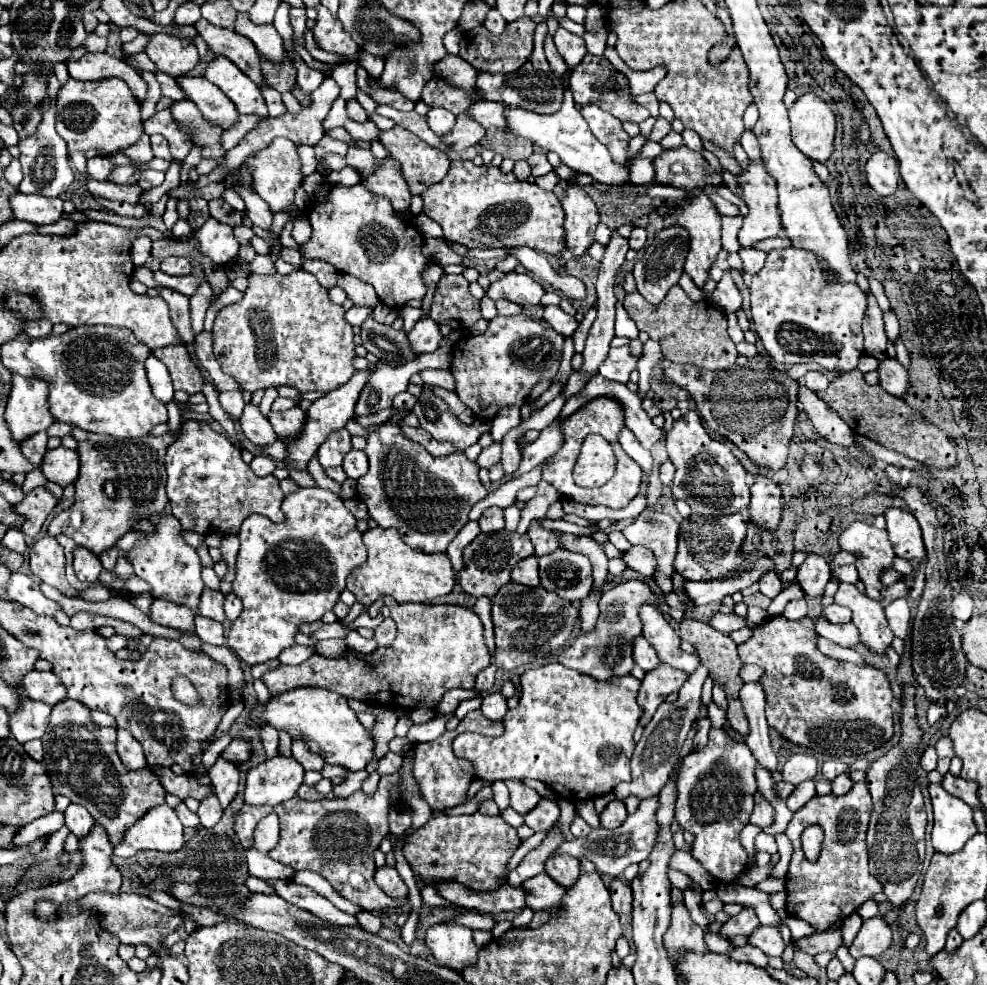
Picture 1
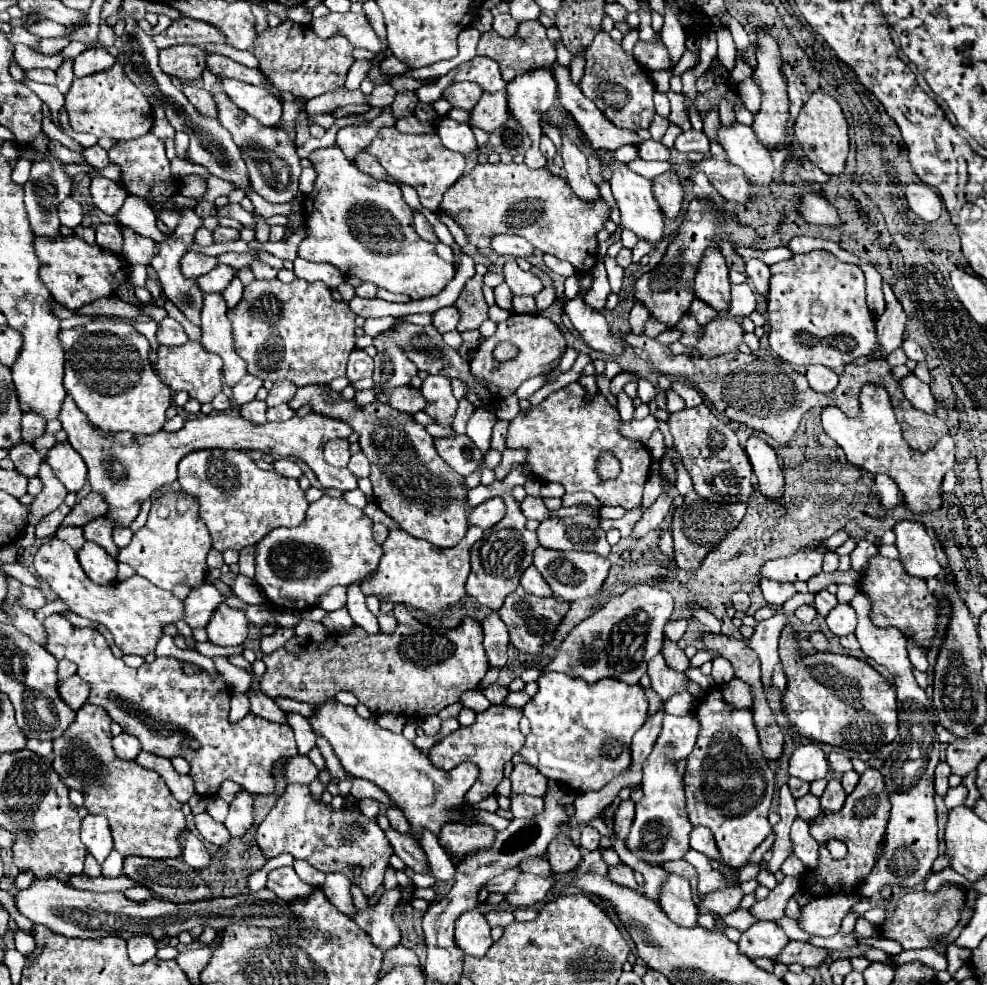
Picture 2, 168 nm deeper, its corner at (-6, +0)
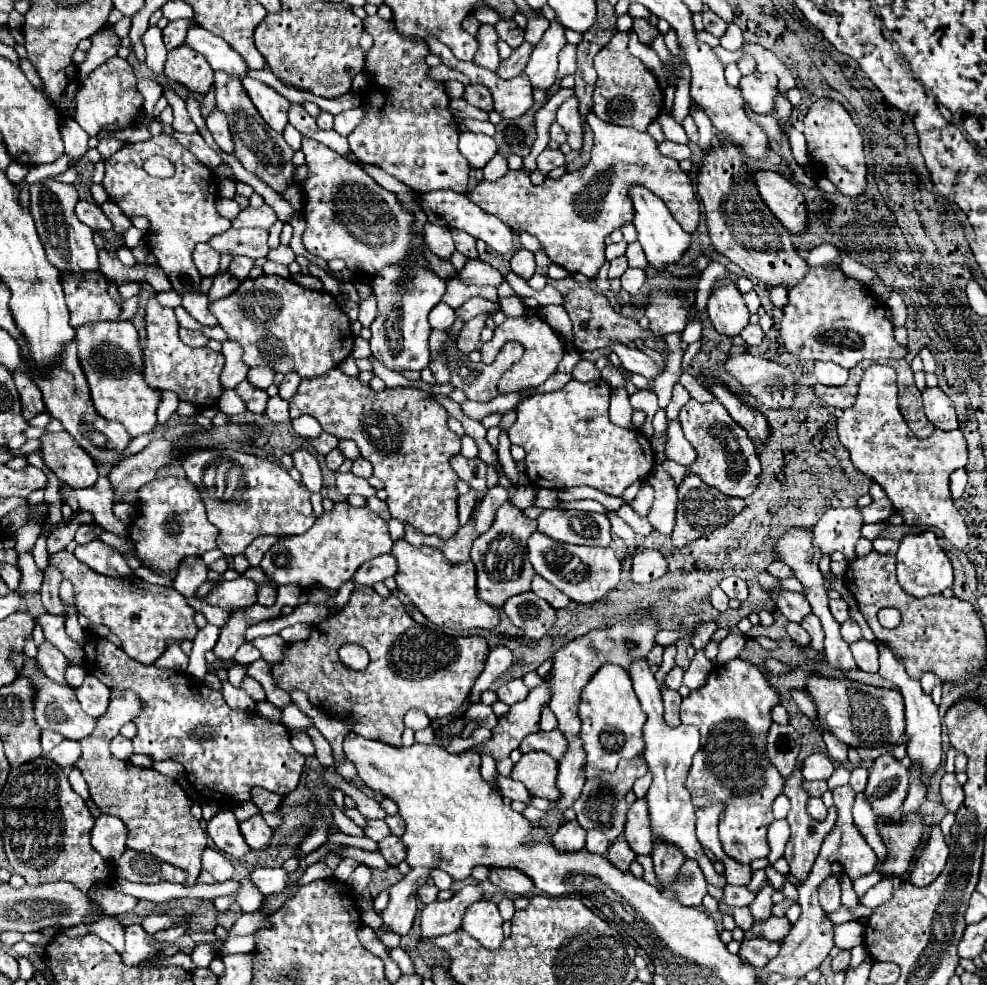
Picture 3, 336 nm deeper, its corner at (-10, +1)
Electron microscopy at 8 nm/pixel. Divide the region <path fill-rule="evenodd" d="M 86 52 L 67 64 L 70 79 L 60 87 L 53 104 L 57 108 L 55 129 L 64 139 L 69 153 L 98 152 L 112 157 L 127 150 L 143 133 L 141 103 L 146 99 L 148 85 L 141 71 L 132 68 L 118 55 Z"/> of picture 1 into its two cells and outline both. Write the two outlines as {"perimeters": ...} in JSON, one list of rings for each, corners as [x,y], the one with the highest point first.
{"perimeters":[[[[86,52],[79,59],[70,59],[67,64],[71,79],[82,82],[103,81],[103,79],[117,78],[127,83],[137,102],[142,103],[148,93],[148,85],[142,79],[141,71],[132,68],[118,55]]],[[[70,78],[60,87],[58,97],[53,104],[57,108],[55,129],[61,139],[64,139],[69,153],[85,154],[88,151],[96,151],[98,156],[112,157],[127,150],[142,136],[141,103],[137,102],[127,83],[122,79],[110,78],[103,81],[82,82]]]]}

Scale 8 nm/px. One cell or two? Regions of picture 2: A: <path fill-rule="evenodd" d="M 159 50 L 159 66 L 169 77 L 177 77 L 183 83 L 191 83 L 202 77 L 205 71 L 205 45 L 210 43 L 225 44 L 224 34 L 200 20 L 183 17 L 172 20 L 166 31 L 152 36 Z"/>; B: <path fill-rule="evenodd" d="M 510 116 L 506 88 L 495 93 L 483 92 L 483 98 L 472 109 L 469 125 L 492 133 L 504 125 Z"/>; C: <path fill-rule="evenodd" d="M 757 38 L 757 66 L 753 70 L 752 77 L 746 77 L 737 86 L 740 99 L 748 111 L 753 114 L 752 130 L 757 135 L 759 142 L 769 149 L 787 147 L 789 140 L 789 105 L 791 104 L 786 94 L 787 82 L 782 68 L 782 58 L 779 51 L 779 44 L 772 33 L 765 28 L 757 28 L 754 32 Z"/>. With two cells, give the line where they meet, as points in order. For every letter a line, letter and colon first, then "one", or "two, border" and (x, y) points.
A: two, border (203, 49), (196, 44), (182, 43), (159, 50)
B: one
C: two, border (752, 76), (760, 93), (759, 107), (753, 114)

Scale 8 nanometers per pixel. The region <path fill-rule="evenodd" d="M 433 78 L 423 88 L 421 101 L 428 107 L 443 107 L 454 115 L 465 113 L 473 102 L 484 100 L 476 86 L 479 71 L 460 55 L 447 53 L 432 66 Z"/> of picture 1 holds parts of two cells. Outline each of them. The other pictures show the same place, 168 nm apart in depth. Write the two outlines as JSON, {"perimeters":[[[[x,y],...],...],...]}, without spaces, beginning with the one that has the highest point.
{"perimeters":[[[[447,53],[432,66],[433,78],[442,79],[449,86],[468,95],[473,102],[484,100],[483,92],[476,86],[479,71],[460,55]]],[[[432,78],[423,88],[421,101],[426,103],[428,107],[443,107],[454,115],[465,113],[473,103],[473,100],[468,98],[468,95],[451,87],[442,79]]]]}

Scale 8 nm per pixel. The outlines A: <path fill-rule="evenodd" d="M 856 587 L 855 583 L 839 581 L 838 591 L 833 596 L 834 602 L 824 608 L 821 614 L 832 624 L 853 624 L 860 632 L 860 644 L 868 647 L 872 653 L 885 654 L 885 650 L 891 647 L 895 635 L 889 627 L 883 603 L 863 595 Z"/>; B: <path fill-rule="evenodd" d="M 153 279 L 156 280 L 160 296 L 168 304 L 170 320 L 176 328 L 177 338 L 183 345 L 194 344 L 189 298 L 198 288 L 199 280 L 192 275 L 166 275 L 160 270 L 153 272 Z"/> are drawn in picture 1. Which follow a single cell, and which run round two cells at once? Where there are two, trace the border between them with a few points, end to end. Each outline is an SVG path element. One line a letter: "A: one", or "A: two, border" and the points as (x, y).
A: two, border (832, 602), (845, 606), (851, 612), (851, 622)
B: two, border (159, 288), (171, 288), (189, 297)

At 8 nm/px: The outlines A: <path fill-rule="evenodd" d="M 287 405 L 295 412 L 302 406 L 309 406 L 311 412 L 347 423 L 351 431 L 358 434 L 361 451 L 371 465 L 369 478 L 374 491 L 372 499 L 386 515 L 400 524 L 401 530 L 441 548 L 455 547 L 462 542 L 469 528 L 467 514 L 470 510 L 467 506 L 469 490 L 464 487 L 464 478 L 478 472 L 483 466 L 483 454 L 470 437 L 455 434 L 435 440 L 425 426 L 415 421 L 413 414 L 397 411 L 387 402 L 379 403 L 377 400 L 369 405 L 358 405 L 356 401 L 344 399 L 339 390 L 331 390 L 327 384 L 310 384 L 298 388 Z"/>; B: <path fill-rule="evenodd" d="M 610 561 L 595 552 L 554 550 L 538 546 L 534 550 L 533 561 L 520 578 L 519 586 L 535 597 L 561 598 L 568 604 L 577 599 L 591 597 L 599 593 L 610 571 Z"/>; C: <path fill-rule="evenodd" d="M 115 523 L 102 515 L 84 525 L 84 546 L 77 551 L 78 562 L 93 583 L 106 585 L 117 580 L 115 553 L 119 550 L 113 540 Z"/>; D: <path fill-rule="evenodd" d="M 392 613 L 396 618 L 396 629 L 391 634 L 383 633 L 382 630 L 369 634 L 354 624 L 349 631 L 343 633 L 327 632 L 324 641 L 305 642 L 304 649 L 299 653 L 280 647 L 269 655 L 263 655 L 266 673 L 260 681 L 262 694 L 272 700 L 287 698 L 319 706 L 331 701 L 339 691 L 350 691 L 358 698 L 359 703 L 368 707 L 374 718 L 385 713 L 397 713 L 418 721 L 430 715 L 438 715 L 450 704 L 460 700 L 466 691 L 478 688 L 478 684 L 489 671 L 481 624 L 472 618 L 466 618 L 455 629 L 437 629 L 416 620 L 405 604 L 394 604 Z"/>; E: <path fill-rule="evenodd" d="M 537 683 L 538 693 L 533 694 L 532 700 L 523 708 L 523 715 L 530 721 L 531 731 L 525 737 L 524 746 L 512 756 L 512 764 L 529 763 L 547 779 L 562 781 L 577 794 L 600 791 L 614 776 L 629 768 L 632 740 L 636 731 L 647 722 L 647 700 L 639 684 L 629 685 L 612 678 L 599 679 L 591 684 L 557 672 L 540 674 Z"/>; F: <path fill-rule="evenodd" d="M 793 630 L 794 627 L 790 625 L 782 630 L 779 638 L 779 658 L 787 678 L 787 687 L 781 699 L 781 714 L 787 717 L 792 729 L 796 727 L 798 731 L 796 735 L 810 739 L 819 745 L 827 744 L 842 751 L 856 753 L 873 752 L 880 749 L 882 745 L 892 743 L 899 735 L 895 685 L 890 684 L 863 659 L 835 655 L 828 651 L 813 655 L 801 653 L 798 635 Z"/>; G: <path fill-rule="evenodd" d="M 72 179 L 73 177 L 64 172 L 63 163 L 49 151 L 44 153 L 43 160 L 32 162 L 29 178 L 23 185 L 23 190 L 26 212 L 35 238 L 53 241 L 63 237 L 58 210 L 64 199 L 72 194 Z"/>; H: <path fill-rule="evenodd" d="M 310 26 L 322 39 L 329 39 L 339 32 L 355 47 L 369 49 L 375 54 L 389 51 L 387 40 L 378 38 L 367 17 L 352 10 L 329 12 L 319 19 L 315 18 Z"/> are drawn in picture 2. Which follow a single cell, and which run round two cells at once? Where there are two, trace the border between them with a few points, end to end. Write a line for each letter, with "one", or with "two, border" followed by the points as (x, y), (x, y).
A: two, border (435, 440), (434, 446), (437, 454), (465, 477)
B: two, border (530, 564), (537, 570), (554, 595)
C: two, border (86, 541), (93, 541), (114, 555)
D: one
E: one
F: one
G: one
H: one

